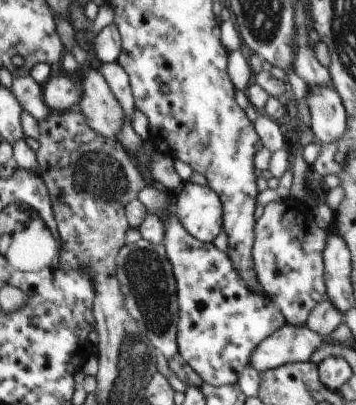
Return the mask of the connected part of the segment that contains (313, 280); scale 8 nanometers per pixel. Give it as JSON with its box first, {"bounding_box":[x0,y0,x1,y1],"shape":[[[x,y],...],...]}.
{"bounding_box":[252,197,328,325],"shape":[[[292,197],[272,201],[255,224],[252,249],[255,271],[263,292],[274,301],[288,325],[304,325],[312,309],[327,296],[323,252],[328,231],[314,224],[313,214]]]}

